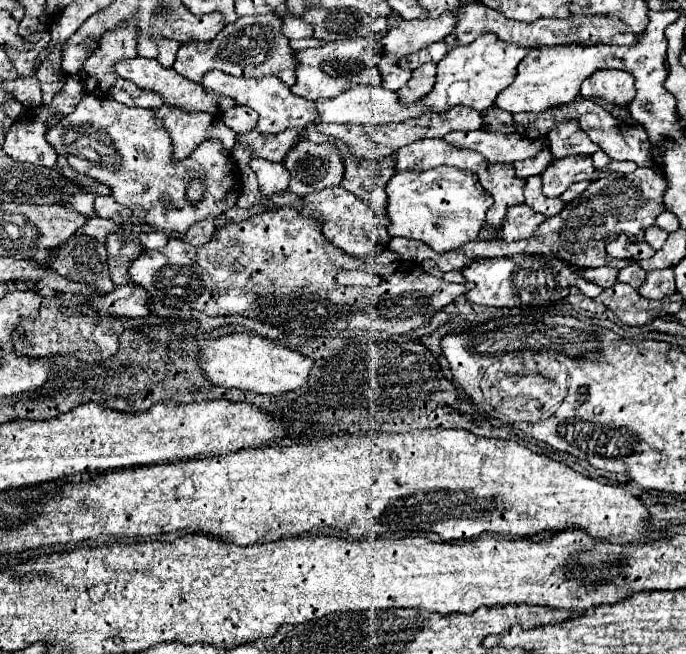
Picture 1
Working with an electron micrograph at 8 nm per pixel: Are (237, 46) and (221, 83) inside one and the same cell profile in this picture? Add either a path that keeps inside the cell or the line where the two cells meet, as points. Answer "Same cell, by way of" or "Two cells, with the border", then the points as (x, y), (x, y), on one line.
Two cells, with the border (201, 83), (202, 77), (205, 77), (207, 72), (218, 70), (231, 76), (243, 78), (259, 79), (263, 76), (277, 76), (283, 84), (290, 87)

